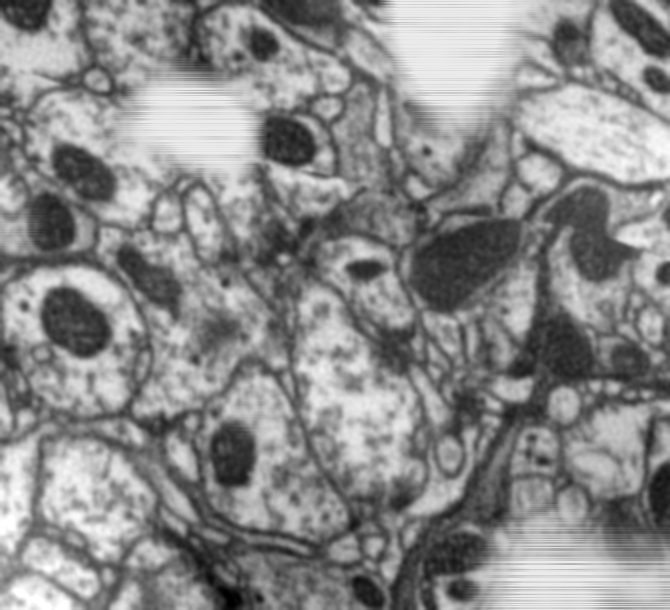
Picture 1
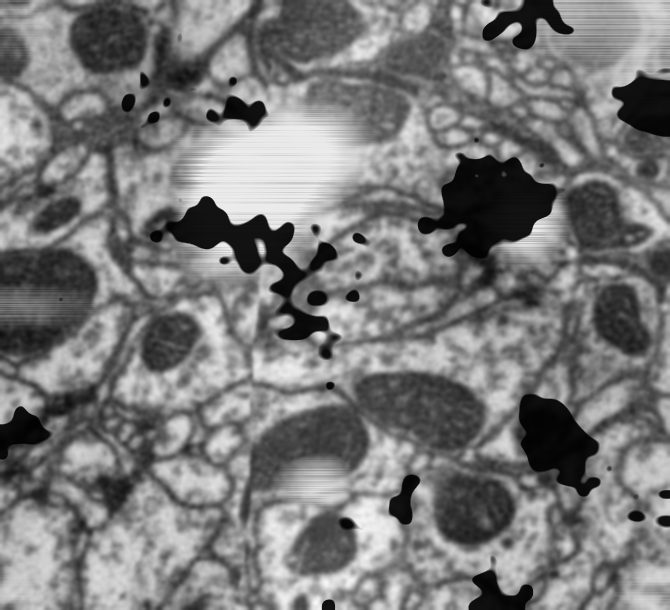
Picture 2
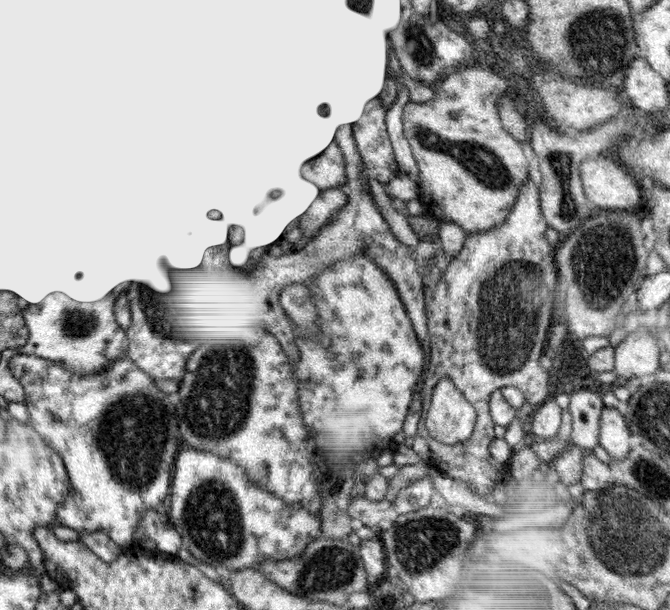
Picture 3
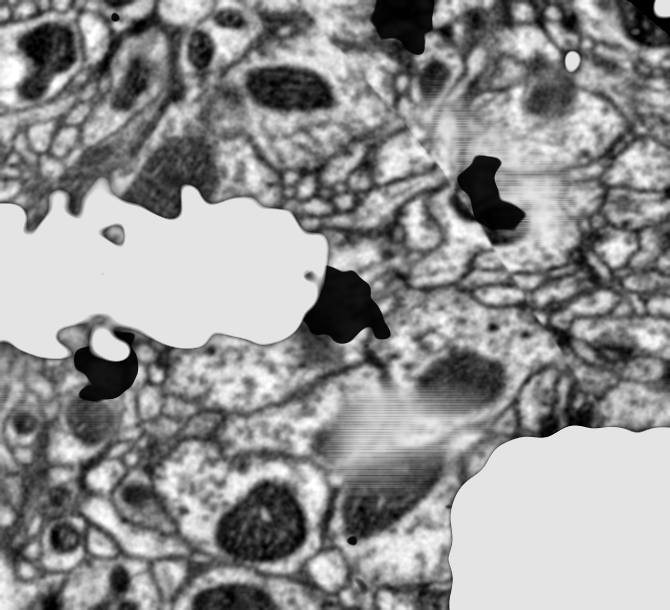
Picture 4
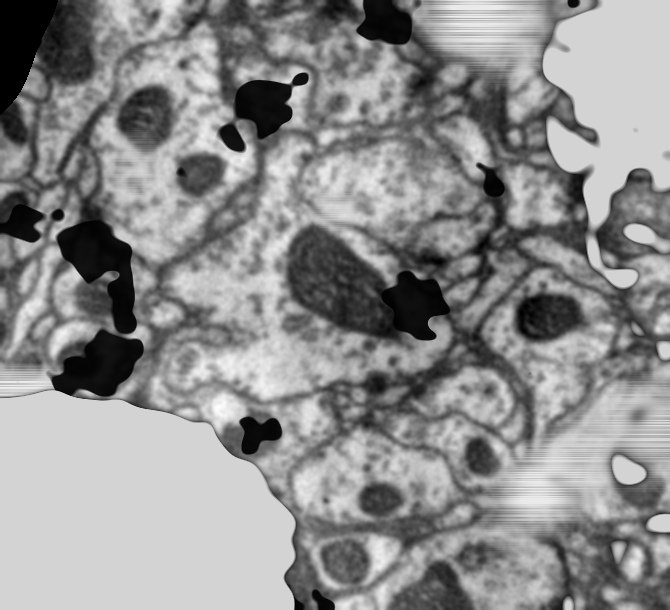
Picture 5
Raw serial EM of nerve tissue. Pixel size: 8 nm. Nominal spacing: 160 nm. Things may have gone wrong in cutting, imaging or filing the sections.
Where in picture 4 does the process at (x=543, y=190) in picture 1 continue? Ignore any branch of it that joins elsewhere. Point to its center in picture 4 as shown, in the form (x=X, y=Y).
(x=182, y=2)

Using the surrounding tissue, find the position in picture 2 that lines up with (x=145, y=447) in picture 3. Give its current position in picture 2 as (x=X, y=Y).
(x=467, y=485)

